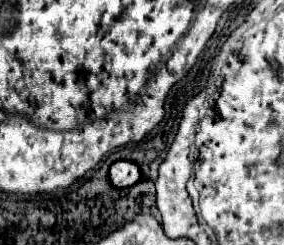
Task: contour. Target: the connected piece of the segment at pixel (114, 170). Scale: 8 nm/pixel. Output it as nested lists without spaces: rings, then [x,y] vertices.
[[[117,160],[109,168],[109,178],[111,178],[113,186],[129,188],[141,180],[141,168],[139,168],[139,164],[135,164],[131,160]]]

